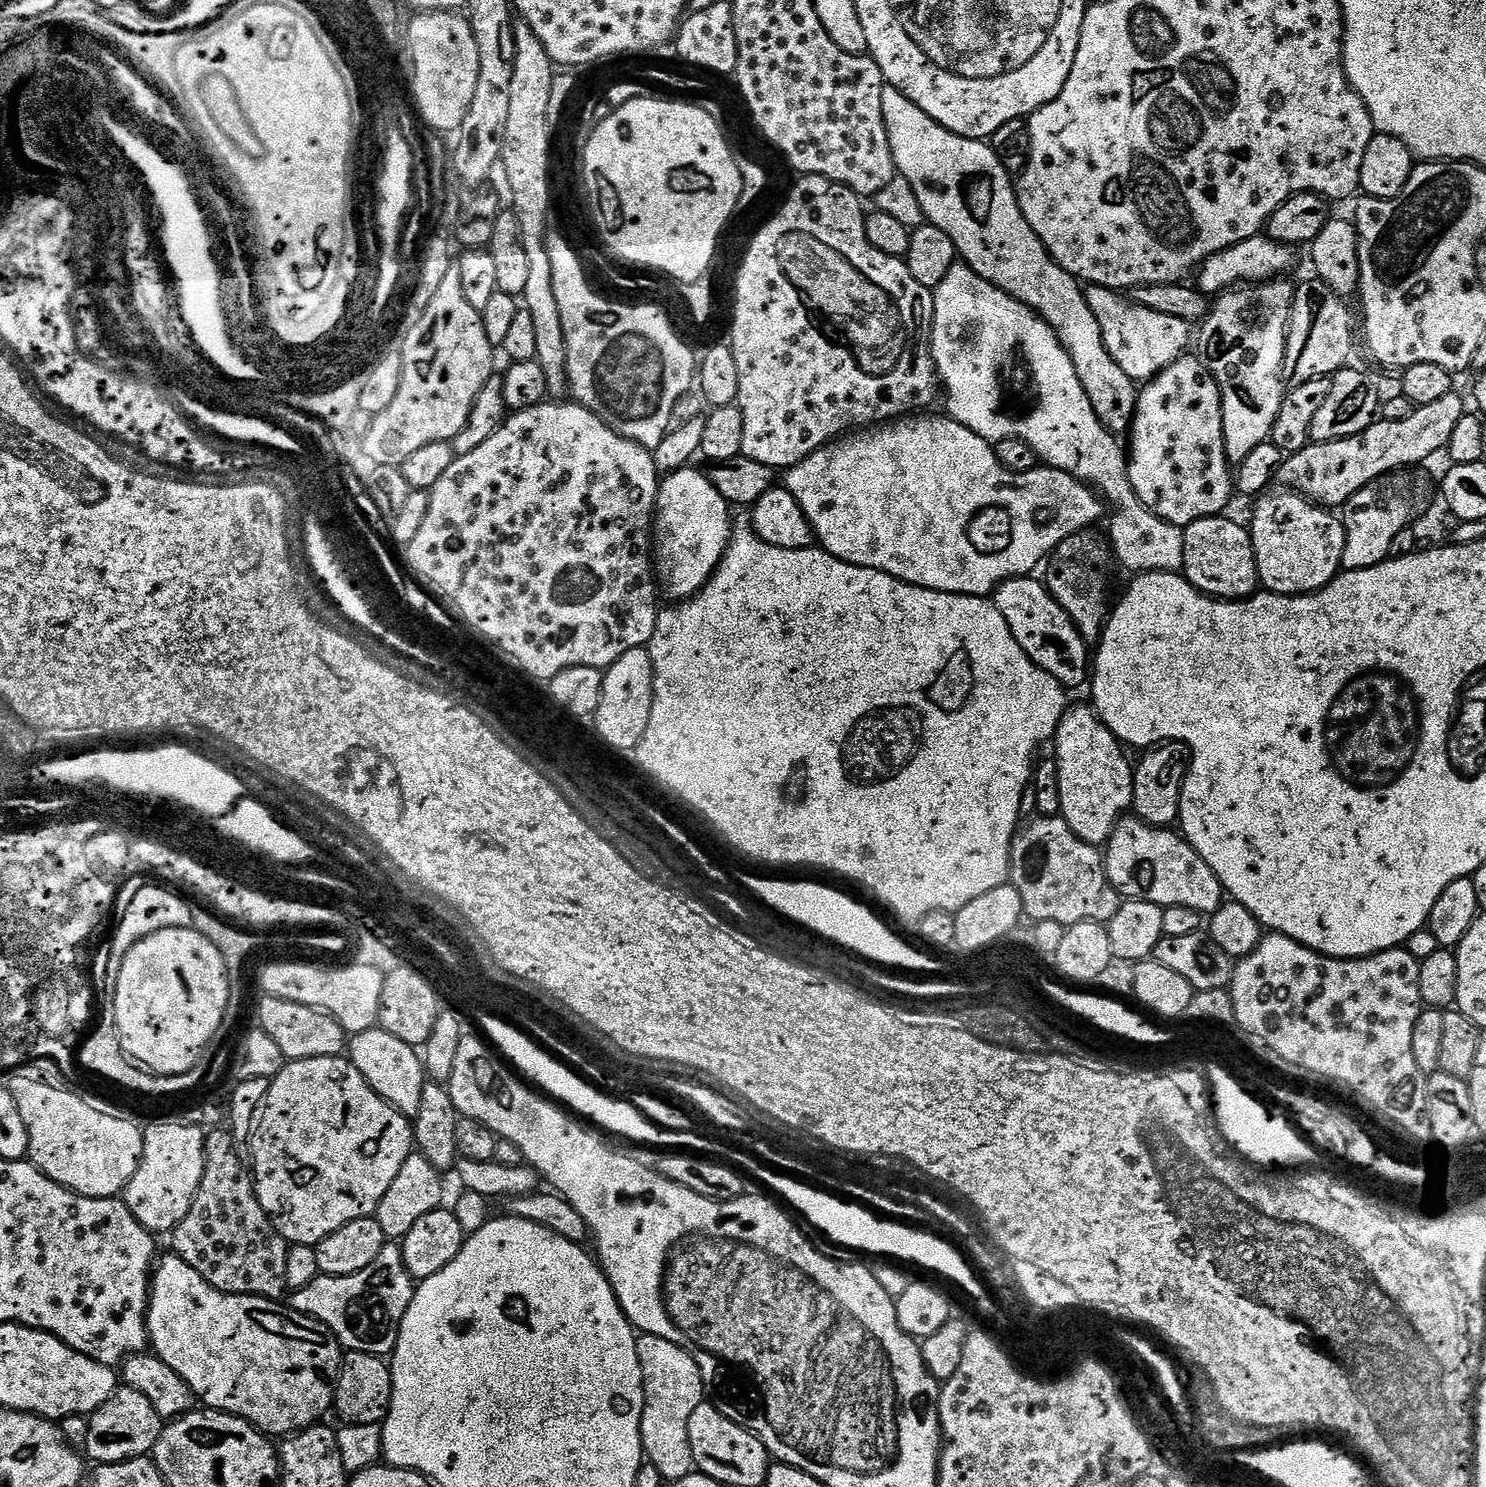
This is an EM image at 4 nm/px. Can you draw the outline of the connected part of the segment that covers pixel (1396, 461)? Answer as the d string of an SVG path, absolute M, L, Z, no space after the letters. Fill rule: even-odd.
M1453 390L1438 398L1438 402L1430 402L1430 406L1413 407L1410 418L1402 418L1398 422L1377 419L1349 440L1321 444L1310 442L1285 459L1280 468L1279 483L1329 510L1339 509L1348 503L1354 493L1367 484L1373 484L1381 476L1420 466L1435 452L1443 453L1450 442L1450 434L1454 434L1454 426L1462 422L1465 414L1463 398L1459 396L1459 391Z

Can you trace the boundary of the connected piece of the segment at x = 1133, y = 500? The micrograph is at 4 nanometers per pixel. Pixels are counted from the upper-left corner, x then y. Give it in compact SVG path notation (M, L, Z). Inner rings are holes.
M963 262L956 263L950 270L950 274L946 274L946 278L942 278L942 282L932 293L932 301L934 302L934 318L932 319L932 361L936 363L936 375L948 387L948 408L947 415L953 420L957 420L962 426L966 426L970 430L974 430L974 434L978 434L982 438L986 438L993 445L1001 444L1003 440L1021 440L1026 442L1030 447L1036 449L1037 457L1047 467L1057 468L1063 472L1068 472L1074 478L1087 482L1109 505L1116 507L1116 517L1112 520L1112 536L1110 535L1110 547L1113 557L1132 574L1141 572L1174 572L1181 571L1184 567L1185 558L1185 540L1184 531L1177 527L1176 524L1166 523L1165 520L1158 518L1148 509L1144 503L1138 498L1138 494L1134 494L1134 486L1130 482L1130 474L1128 473L1128 456L1126 448L1119 444L1117 437L1109 432L1107 428L1102 426L1102 422L1098 418L1098 414L1094 414L1094 406L1090 406L1090 398L1086 394L1086 390L1082 390L1082 382L1078 378L1078 370L1074 370L1074 362L1070 358L1070 354L1060 344L1058 334L1047 322L1039 316L1032 308L1027 308L1022 302L1018 302L1010 294L1003 292L998 286L994 286L986 278L982 278L973 268L968 267ZM962 324L978 324L972 334L964 334Z

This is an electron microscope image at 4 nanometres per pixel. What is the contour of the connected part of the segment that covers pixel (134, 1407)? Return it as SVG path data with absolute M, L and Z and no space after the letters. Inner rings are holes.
M127 1386L117 1387L116 1393L87 1417L87 1422L88 1437L84 1439L83 1447L88 1448L87 1459L96 1460L97 1465L117 1464L148 1456L155 1449L162 1427L158 1410L154 1410L154 1406L150 1406L148 1399L138 1394L138 1390Z

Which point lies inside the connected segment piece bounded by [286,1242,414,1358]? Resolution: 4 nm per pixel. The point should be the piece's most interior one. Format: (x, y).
(365, 1310)

